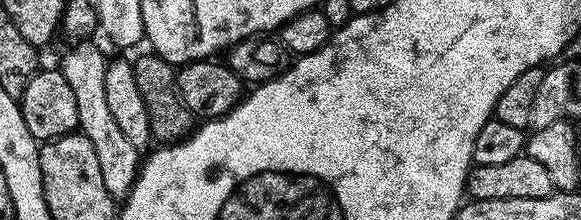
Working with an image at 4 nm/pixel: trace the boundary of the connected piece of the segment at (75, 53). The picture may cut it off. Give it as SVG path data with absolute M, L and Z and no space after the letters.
M73 44L68 49L69 53L58 62L58 68L74 91L74 100L78 103L78 129L86 139L90 139L90 143L94 143L94 155L98 155L98 167L102 167L102 183L106 183L106 191L110 191L114 199L124 199L140 174L142 157L134 143L122 135L114 115L110 115L106 103L106 67L109 58L104 57L103 51L94 44Z

